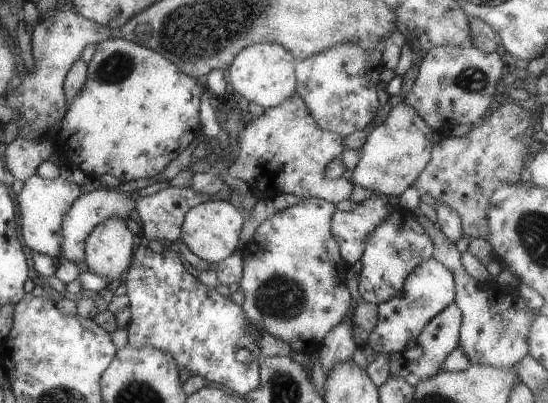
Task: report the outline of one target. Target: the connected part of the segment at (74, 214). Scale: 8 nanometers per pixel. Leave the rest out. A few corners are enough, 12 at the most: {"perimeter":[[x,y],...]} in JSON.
{"perimeter":[[80,194],[63,218],[57,258],[83,262],[90,229],[134,212],[132,194]]}

